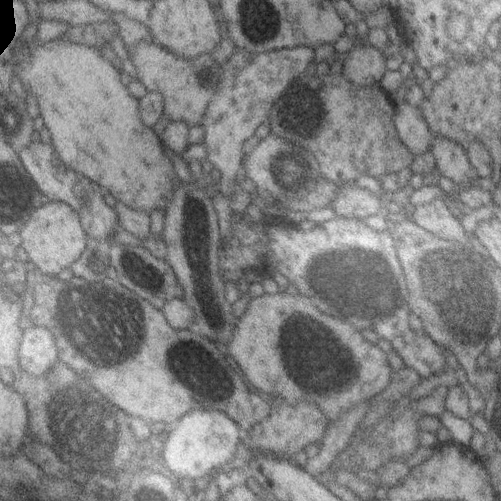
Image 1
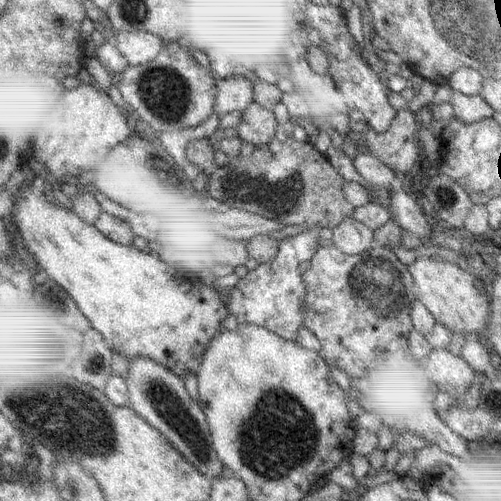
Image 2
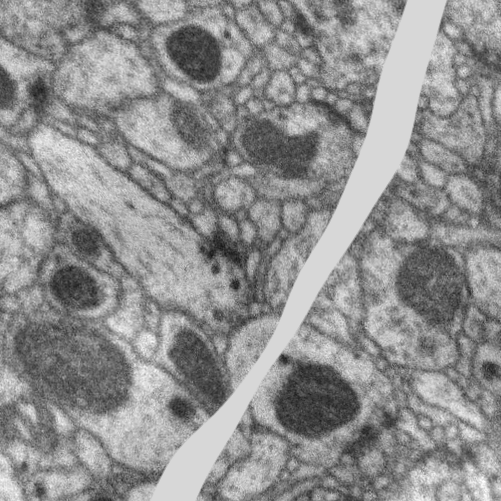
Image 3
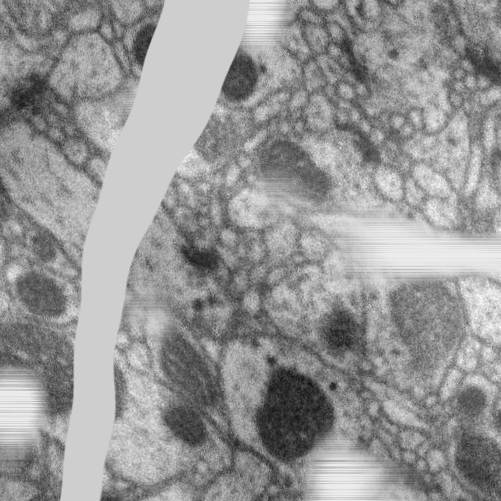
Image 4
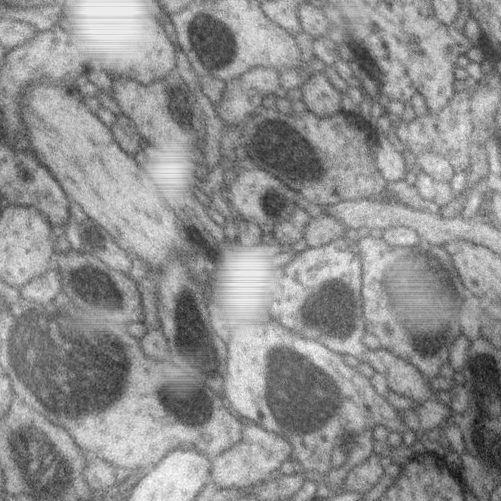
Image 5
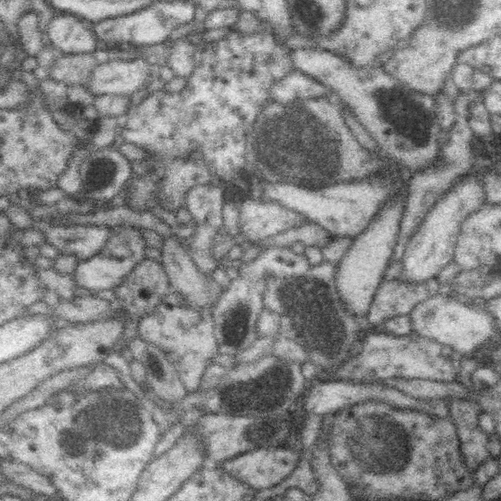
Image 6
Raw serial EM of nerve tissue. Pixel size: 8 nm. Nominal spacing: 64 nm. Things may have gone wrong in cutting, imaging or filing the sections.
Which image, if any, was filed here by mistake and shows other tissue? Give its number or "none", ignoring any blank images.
6

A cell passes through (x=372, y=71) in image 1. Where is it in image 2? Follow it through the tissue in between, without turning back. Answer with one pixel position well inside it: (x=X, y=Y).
(x=257, y=124)

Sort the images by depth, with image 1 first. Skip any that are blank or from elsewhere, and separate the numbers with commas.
1, 5, 4, 3, 2

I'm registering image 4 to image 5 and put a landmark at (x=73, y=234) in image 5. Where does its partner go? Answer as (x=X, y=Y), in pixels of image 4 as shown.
(x=19, y=243)

